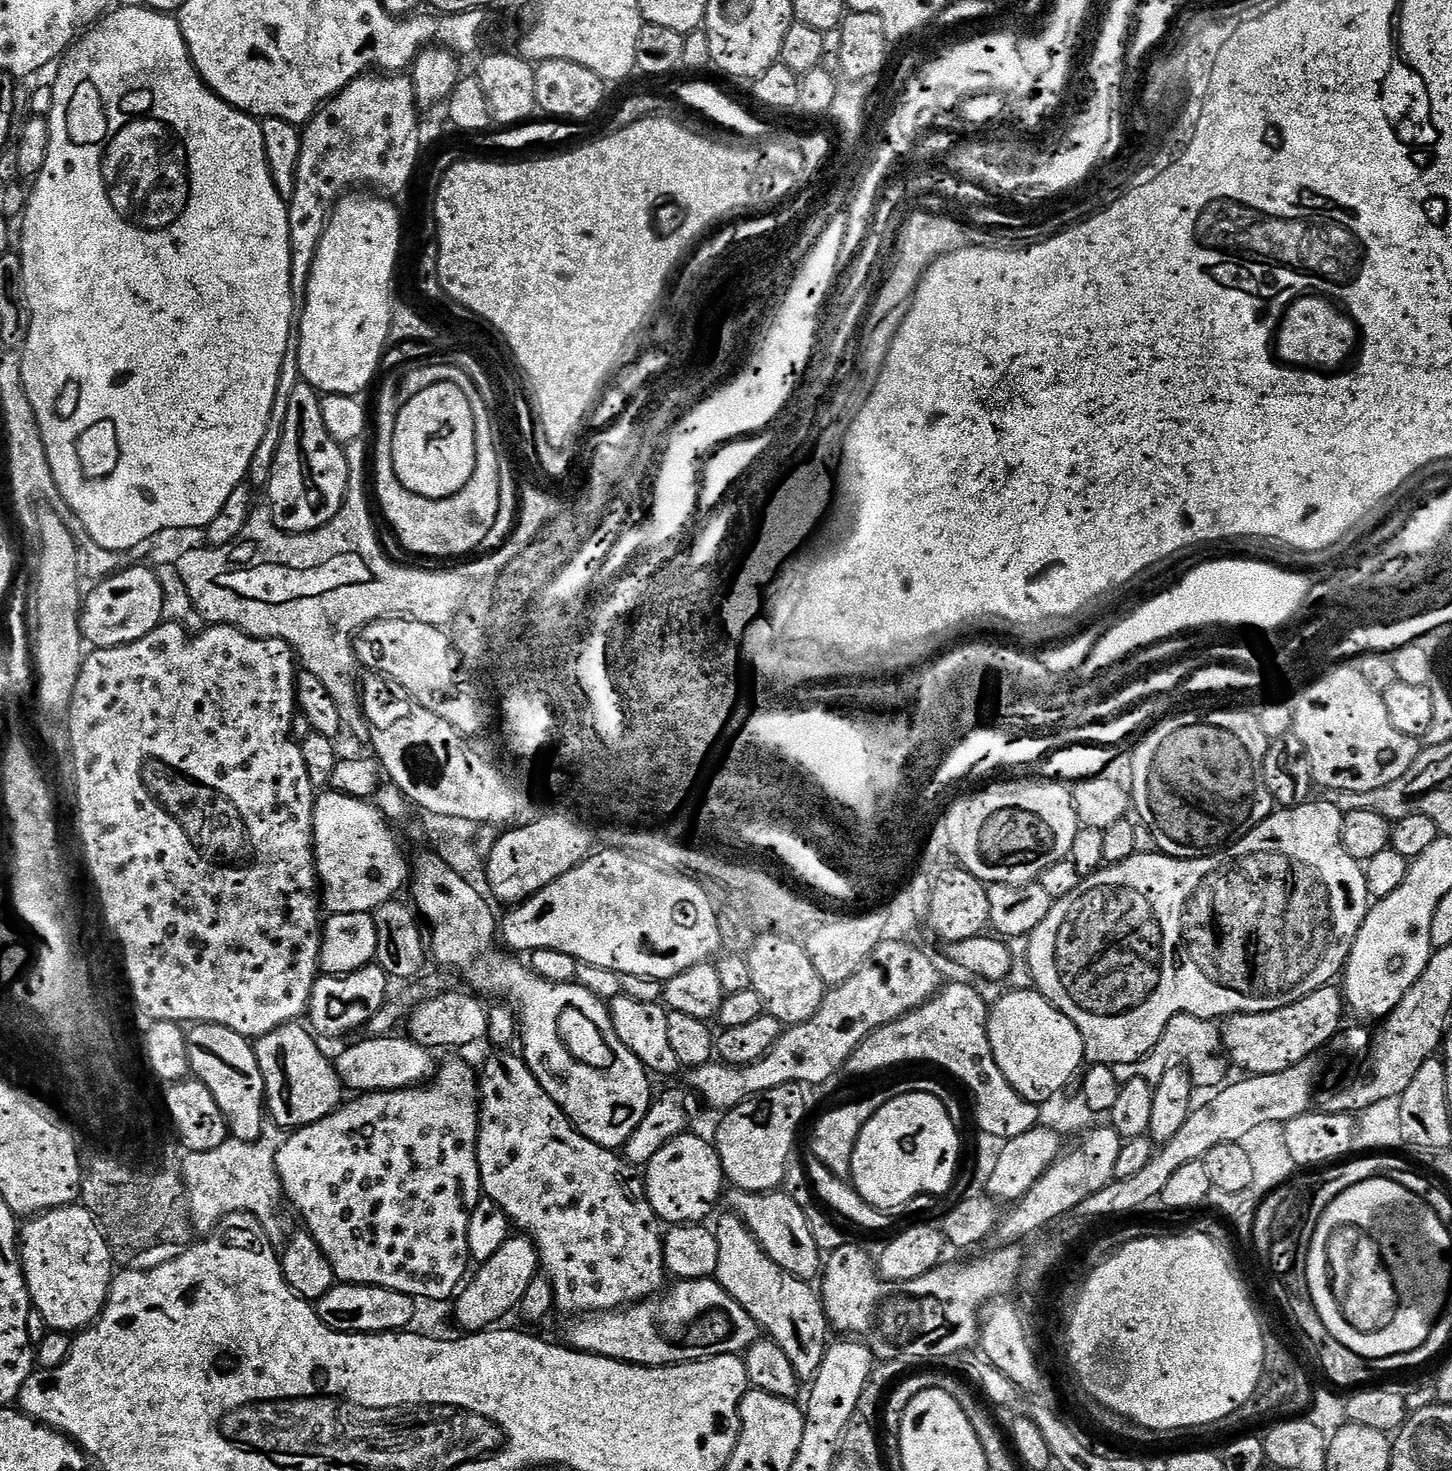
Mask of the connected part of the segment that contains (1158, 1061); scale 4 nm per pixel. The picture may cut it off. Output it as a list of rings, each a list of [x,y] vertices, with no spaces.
[[[1179,1012],[1166,1026],[1162,1038],[1154,1045],[1152,1051],[1142,1060],[1137,1060],[1134,1064],[1125,1064],[1116,1068],[1116,1076],[1121,1084],[1130,1082],[1132,1078],[1142,1078],[1146,1082],[1157,1084],[1162,1082],[1162,1074],[1170,1067],[1186,1062],[1192,1074],[1193,1085],[1197,1089],[1212,1088],[1219,1090],[1224,1087],[1229,1061],[1224,1053],[1224,1042],[1222,1039],[1222,1028],[1215,1020],[1203,1020],[1190,1014]]]

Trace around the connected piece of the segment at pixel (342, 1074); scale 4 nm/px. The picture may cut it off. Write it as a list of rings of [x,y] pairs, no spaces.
[[[371,1035],[368,1040],[341,1050],[340,1057],[335,1057],[334,1063],[338,1078],[349,1093],[389,1092],[399,1088],[423,1086],[431,1081],[438,1067],[438,1060],[432,1057],[435,1055],[407,1035],[400,1035]]]

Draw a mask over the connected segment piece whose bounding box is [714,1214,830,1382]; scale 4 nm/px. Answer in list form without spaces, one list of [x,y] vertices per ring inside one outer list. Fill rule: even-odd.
[[[727,1214],[714,1224],[716,1241],[718,1242],[718,1270],[715,1274],[716,1281],[724,1287],[726,1294],[750,1314],[758,1322],[760,1328],[766,1333],[767,1339],[773,1340],[776,1345],[790,1358],[796,1373],[801,1381],[808,1382],[816,1377],[822,1366],[824,1356],[830,1347],[828,1332],[830,1325],[828,1316],[824,1312],[824,1302],[819,1291],[812,1289],[813,1285],[806,1280],[799,1280],[794,1274],[782,1270],[778,1262],[771,1260],[766,1250],[756,1241],[755,1234],[744,1225],[743,1220],[735,1214]]]

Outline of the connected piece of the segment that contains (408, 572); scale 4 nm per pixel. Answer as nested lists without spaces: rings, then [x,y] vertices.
[[[358,439],[347,445],[348,492],[344,495],[344,504],[330,523],[312,532],[283,532],[272,521],[271,508],[256,506],[248,518],[246,538],[191,550],[178,560],[176,566],[190,594],[190,601],[205,622],[241,628],[246,635],[258,640],[286,642],[298,657],[303,671],[314,674],[314,678],[319,678],[322,686],[330,690],[330,698],[334,698],[338,706],[340,722],[346,732],[356,740],[368,742],[372,738],[372,727],[364,717],[358,676],[356,680],[358,657],[354,637],[368,624],[389,618],[411,618],[437,626],[451,625],[464,603],[466,584],[464,586],[456,572],[403,568],[400,564],[392,564],[391,558],[384,553],[376,524],[372,521],[372,512],[368,509],[370,492],[364,489],[364,463],[370,460],[369,449],[368,452],[364,449],[364,443],[363,439]]]

